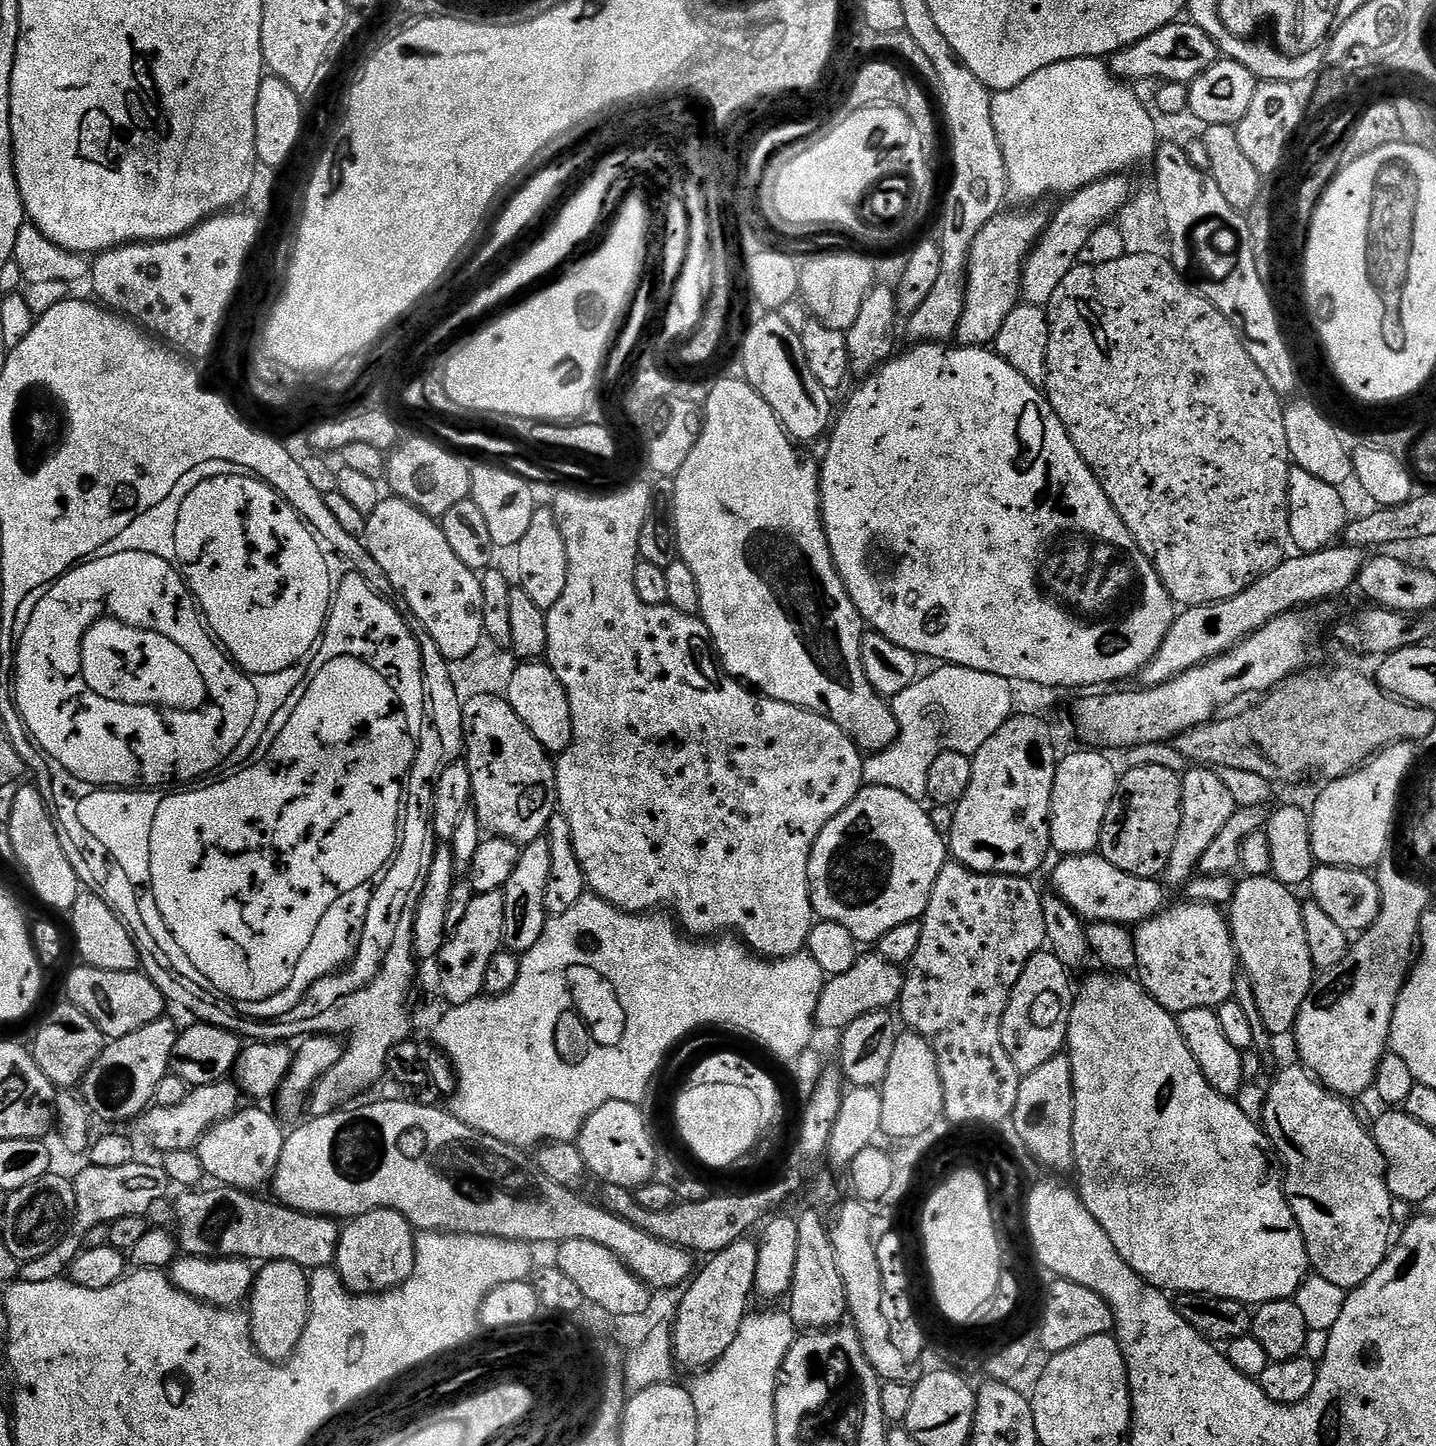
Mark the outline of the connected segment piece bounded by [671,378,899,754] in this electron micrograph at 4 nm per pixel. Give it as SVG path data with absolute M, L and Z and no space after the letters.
M720 380L711 385L711 392L702 408L704 428L700 432L694 450L690 450L690 458L682 462L679 472L674 477L676 493L672 496L672 516L676 534L676 547L679 559L694 570L694 579L698 581L700 595L699 617L708 628L712 638L712 647L719 663L729 676L759 690L763 695L774 698L778 702L793 704L811 712L824 716L834 726L838 726L865 753L881 753L895 742L899 733L899 724L895 720L889 701L870 686L866 678L866 670L862 666L860 653L860 637L862 621L860 611L854 606L846 586L836 569L836 563L830 550L830 542L826 538L824 516L820 513L820 470L817 461L807 460L799 452L791 436L780 425L780 419L774 410L758 393L749 386L747 380Z

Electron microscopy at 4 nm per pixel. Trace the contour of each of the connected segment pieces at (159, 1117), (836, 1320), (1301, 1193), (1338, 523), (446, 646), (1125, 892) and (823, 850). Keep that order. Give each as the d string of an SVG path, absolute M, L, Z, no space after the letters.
M220 1080L210 1086L192 1088L188 1096L173 1108L149 1107L135 1121L134 1127L157 1148L157 1153L189 1151L195 1149L202 1137L218 1122L233 1116L241 1107L240 1100L242 1093L237 1085L228 1080Z
M806 1210L797 1217L798 1255L795 1259L795 1272L792 1287L789 1289L788 1313L799 1329L825 1331L837 1327L848 1312L849 1302L845 1284L838 1272L835 1248L831 1233L821 1216L814 1210Z
M1299 1063L1281 1067L1267 1085L1268 1097L1262 1127L1283 1164L1284 1192L1306 1242L1308 1262L1317 1276L1351 1290L1362 1286L1388 1256L1392 1236L1392 1204L1388 1164L1371 1131L1356 1117L1349 1101L1330 1091Z
M1292 467L1288 479L1288 534L1291 547L1297 553L1317 552L1333 547L1348 527L1348 511L1349 505L1344 504L1339 488L1314 478L1314 474L1306 474L1306 470Z
M381 499L378 510L368 516L362 543L392 583L393 592L422 622L445 660L473 653L484 636L480 576L450 550L446 534L433 517L405 500Z
M1099 853L1063 857L1059 862L1052 874L1053 891L1085 921L1136 926L1156 916L1165 907L1161 881L1126 874Z
M865 786L860 789L854 802L850 802L850 806L846 806L846 810L842 810L842 814L838 814L828 823L822 830L822 834L818 834L818 842L814 842L814 850L810 854L810 866L808 867L812 911L820 920L838 922L838 926L846 926L846 930L850 930L850 934L854 934L854 938L861 945L875 945L886 933L894 930L894 926L902 926L906 922L919 920L923 916L930 898L930 890L934 890L934 882L938 882L938 874L942 870L942 866L949 863L950 860L950 849L946 843L946 837L938 834L938 830L934 830L931 811L927 807L924 809L924 806L921 801L910 798L895 788Z

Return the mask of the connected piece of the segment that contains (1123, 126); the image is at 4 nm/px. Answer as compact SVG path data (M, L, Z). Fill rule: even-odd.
M1083 56L1073 60L1063 60L1054 66L1046 66L1042 70L1030 74L1030 78L1026 78L1026 82L1018 82L1018 86L1014 86L1010 90L995 93L992 97L992 121L994 122L994 130L998 134L998 146L1002 146L1002 154L1006 162L1008 191L1011 199L1040 202L1036 200L1050 195L1051 192L1056 196L1060 196L1059 198L1064 198L1080 188L1085 188L1087 184L1094 183L1095 180L1103 180L1105 176L1127 173L1129 171L1127 168L1132 168L1135 164L1142 163L1143 160L1151 161L1155 157L1158 147L1156 124L1152 121L1153 113L1150 108L1150 113L1148 113L1147 106L1127 87L1131 88L1117 73L1112 71L1111 67L1103 59L1095 56Z

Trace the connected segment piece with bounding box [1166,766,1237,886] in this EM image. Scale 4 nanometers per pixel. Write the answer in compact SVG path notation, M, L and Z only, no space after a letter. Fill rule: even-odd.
M1192 766L1183 773L1182 786L1182 826L1178 826L1178 838L1174 838L1174 854L1170 854L1167 879L1172 879L1178 886L1191 880L1199 869L1202 853L1214 842L1221 830L1236 813L1236 803L1222 782L1219 771L1211 766Z

